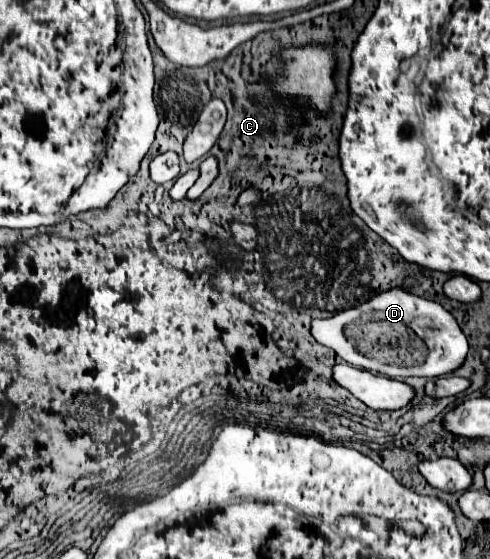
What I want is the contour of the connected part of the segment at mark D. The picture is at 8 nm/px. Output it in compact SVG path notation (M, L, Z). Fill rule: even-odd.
M390 289L366 303L340 311L330 319L314 319L312 337L332 349L352 367L382 373L390 379L442 377L456 371L468 353L468 341L456 319L434 301L412 295L404 289Z

